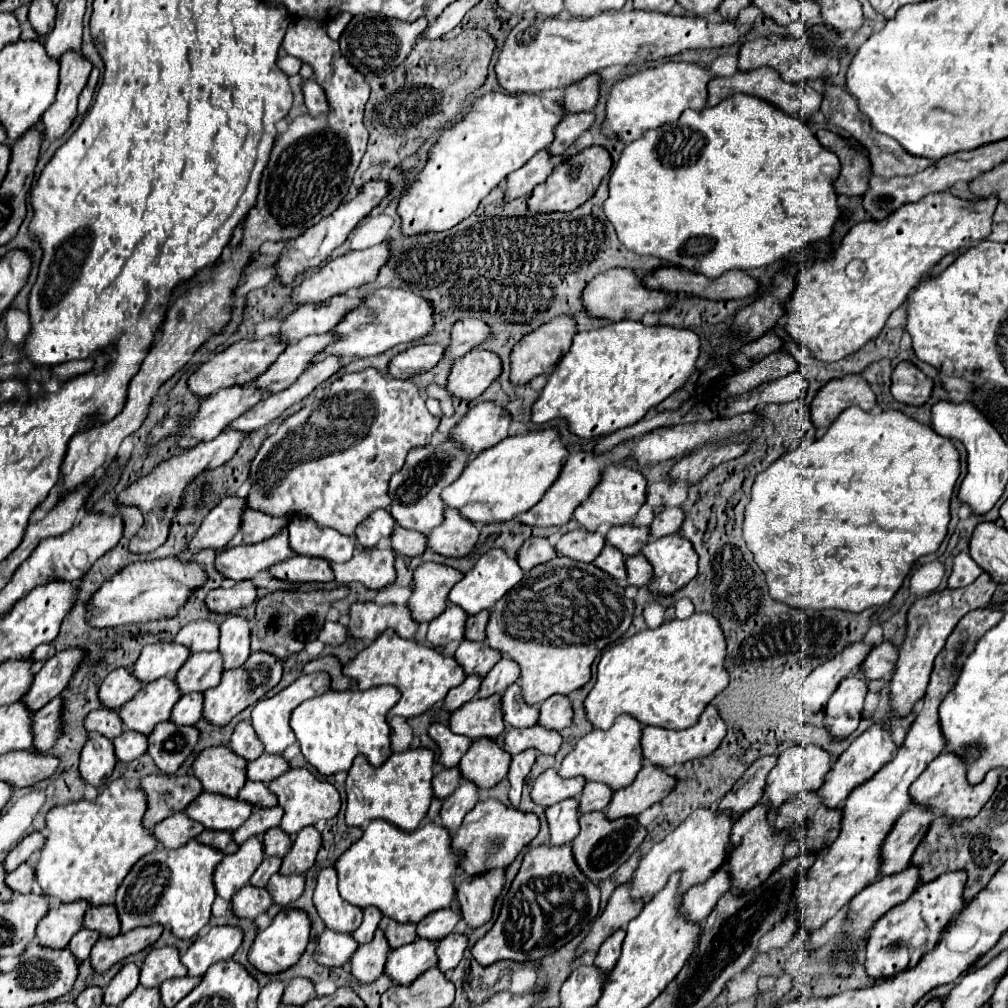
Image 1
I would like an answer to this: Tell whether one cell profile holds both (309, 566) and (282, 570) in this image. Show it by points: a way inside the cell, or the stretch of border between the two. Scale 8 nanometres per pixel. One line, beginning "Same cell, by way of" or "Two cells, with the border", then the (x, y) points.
Same cell, by way of (282, 569)

